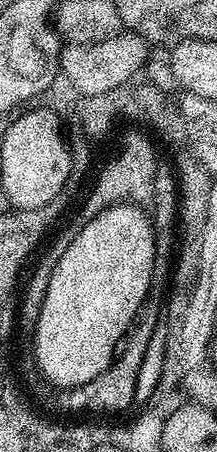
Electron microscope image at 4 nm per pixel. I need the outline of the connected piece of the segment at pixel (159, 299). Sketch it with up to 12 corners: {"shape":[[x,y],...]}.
{"shape":[[176,173],[154,183],[153,280],[114,361],[92,382],[54,388],[45,411],[122,412],[160,328],[178,215]]}

